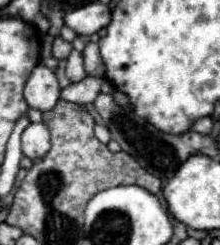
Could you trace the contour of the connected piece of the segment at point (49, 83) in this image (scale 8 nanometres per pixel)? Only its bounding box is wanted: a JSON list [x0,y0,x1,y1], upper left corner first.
[25,64,61,112]

